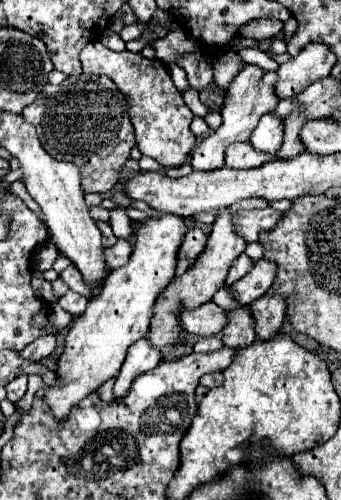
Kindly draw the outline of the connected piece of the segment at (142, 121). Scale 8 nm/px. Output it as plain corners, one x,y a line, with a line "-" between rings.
100,42
88,44
80,52
80,62
84,74
108,76
128,100
128,116
136,130
136,144
142,154
158,160
166,168
182,166
192,148
196,146
196,136
190,132
190,122
194,118
192,110
184,104
180,92
176,90
168,68
160,60
148,60
134,52
114,52

